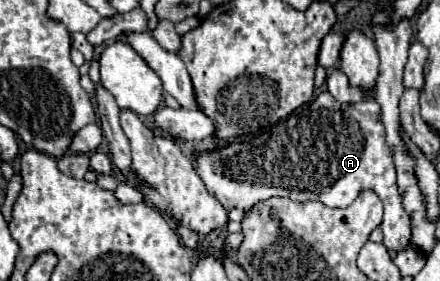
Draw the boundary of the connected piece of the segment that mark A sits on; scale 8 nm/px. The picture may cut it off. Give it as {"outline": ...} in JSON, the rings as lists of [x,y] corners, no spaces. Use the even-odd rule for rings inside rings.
{"outline":[[[322,92],[304,108],[298,108],[270,130],[250,142],[232,142],[194,156],[194,170],[208,192],[226,208],[248,210],[270,196],[286,196],[298,202],[320,200],[330,208],[352,204],[362,188],[374,190],[384,202],[384,246],[404,250],[411,244],[411,222],[396,190],[392,154],[384,146],[384,126],[376,100],[342,104],[332,94]]]}

